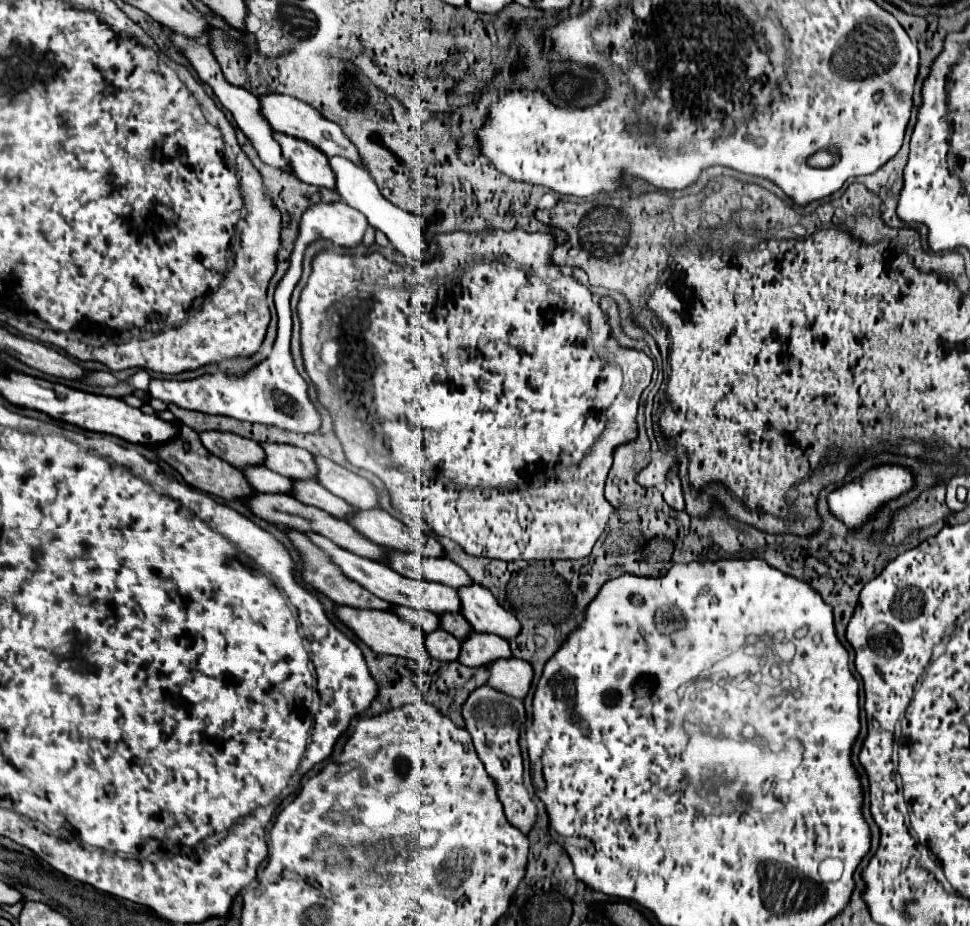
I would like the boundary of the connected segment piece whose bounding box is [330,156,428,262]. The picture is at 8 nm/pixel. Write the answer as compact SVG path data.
M334 156L334 158L330 158L330 166L332 166L334 174L336 174L336 190L340 192L342 200L348 206L356 208L358 212L362 212L366 216L366 220L370 222L372 228L384 232L388 236L388 240L392 242L392 246L402 256L420 262L422 254L428 250L428 240L426 240L426 230L424 230L424 218L416 216L416 214L410 214L406 210L400 210L398 206L394 206L392 202L388 202L380 194L380 190L378 190L374 178L370 176L370 172L364 170L364 168L360 168L360 166L356 166L356 164L352 164L348 158Z

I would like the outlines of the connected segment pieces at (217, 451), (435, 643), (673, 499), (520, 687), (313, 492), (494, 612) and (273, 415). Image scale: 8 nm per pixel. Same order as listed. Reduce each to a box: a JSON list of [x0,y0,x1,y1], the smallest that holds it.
[[202,432,264,470],[426,630,460,662],[664,468,684,510],[488,658,534,700],[296,480,356,520],[458,584,520,640],[150,324,322,434]]

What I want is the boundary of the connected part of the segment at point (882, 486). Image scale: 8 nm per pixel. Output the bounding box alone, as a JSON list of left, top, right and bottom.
[828,466,914,528]

